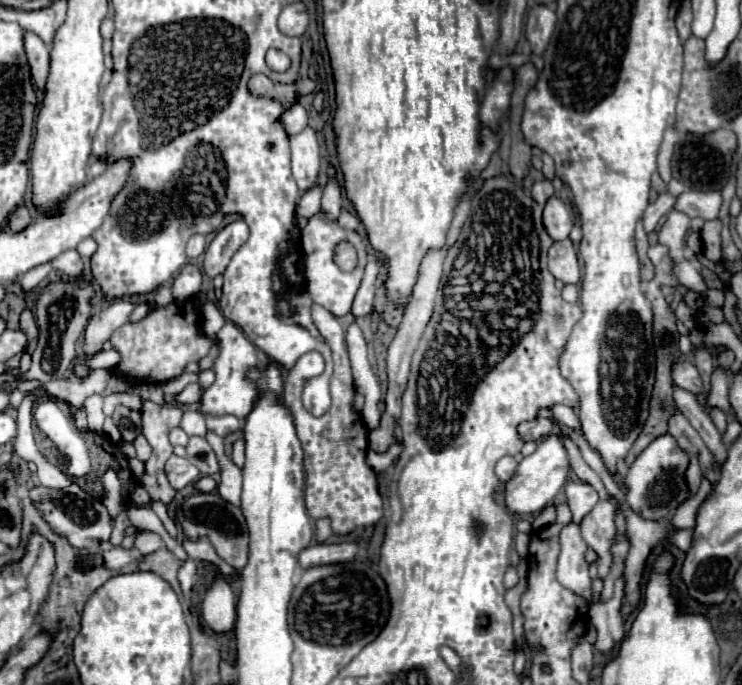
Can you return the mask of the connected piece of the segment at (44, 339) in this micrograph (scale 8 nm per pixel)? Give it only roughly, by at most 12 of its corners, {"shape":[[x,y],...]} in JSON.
{"shape":[[88,281],[50,283],[18,381],[68,375],[90,317]]}

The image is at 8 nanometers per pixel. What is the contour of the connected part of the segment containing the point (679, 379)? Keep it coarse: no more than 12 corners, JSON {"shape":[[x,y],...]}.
{"shape":[[690,361],[676,363],[674,383],[692,395],[704,391],[700,375]]}

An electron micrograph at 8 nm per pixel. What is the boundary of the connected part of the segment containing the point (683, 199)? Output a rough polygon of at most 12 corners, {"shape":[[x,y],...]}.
{"shape":[[684,191],[674,209],[690,219],[718,219],[722,195]]}

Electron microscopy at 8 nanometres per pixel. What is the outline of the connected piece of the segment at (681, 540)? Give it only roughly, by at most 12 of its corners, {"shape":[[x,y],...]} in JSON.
{"shape":[[694,529],[678,531],[670,537],[674,545],[688,551]]}

